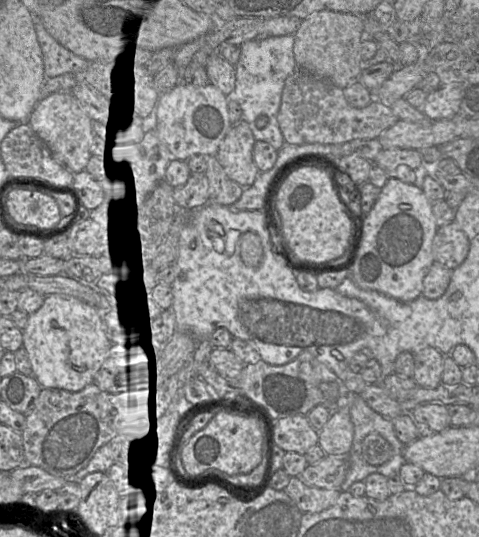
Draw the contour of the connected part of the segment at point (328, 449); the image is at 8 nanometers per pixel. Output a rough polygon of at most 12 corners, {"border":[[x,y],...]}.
{"border":[[348,410],[333,411],[318,432],[326,455],[350,454]]}

